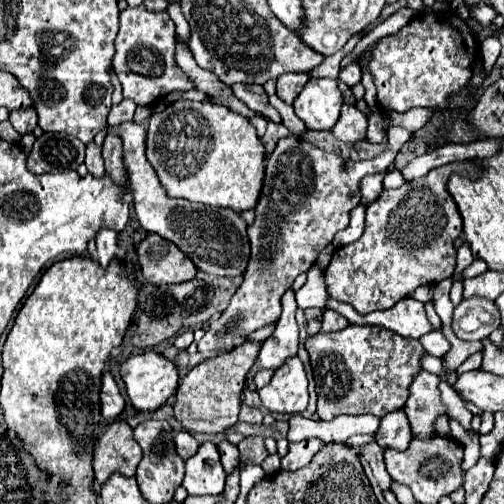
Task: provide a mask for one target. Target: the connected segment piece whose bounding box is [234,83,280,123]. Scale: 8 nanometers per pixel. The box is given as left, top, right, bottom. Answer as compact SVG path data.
M236 83L234 93L238 99L242 99L252 111L262 113L264 117L268 117L274 123L280 123L280 115L278 111L268 103L268 95L264 93L262 85L254 85L254 83Z

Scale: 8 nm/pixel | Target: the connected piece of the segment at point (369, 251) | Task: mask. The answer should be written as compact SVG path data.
M472 159L448 163L398 189L386 189L372 201L366 207L364 235L356 243L336 249L324 271L330 297L350 303L358 313L366 315L370 311L390 309L420 285L432 285L452 277L456 269L454 239L462 235L460 211L448 191L448 179L454 173L478 179L484 167Z

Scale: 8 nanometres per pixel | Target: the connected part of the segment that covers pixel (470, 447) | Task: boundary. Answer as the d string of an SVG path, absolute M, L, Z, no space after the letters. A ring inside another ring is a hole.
M450 421L450 429L452 429L452 437L458 439L464 445L464 463L462 463L462 469L468 471L480 459L480 453L478 453L478 449L480 449L480 439L478 439L480 431L468 431L460 423L456 423L456 421Z

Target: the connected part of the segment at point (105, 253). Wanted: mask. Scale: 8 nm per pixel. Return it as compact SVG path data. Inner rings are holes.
M104 229L102 233L98 233L96 245L98 245L98 263L102 267L108 267L112 263L112 259L116 257L116 253L118 253L116 233L112 229Z

